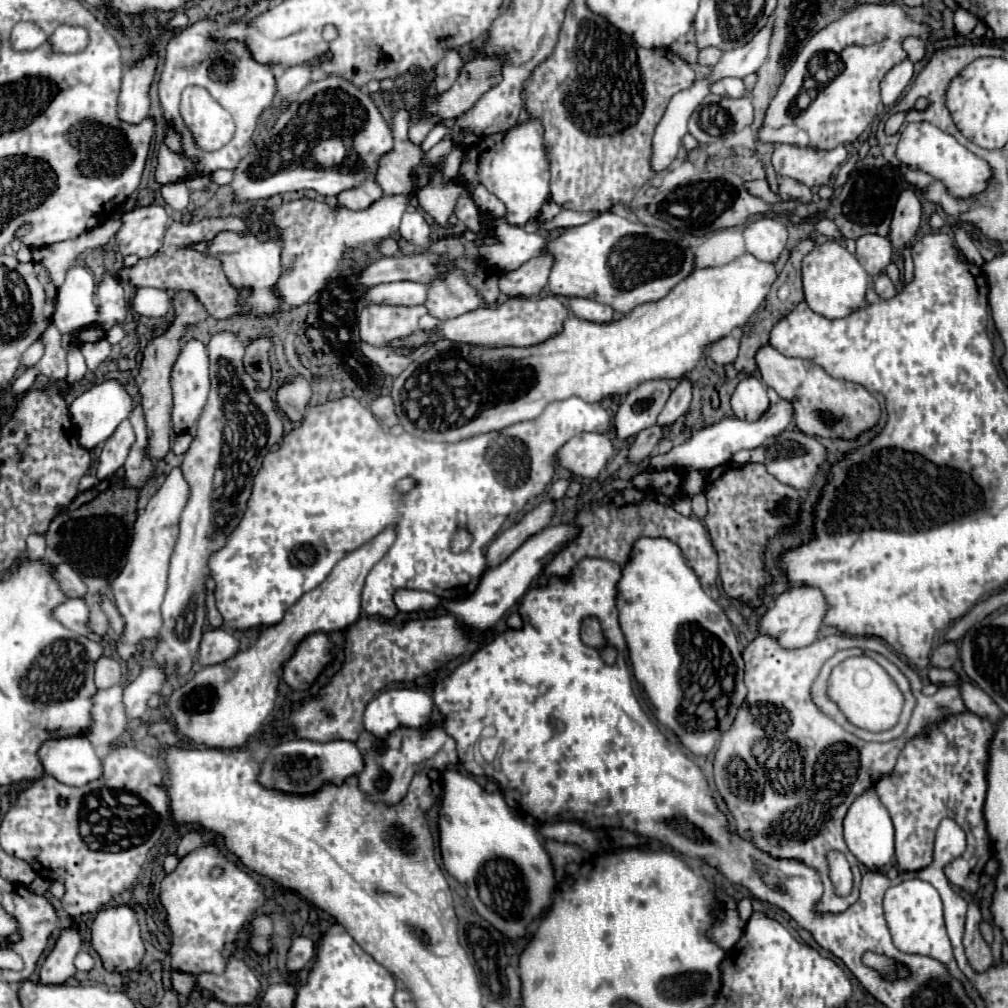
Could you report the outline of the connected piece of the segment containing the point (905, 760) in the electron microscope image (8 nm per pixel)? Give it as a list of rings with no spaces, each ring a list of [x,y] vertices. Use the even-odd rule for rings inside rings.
[[[971,712],[949,714],[945,720],[929,724],[923,734],[907,740],[893,772],[875,784],[895,824],[895,858],[901,872],[921,870],[933,862],[935,830],[943,818],[953,818],[967,834],[967,850],[945,866],[945,876],[963,892],[977,892],[981,870],[993,854],[983,820],[985,764],[991,736],[993,726],[985,718]]]

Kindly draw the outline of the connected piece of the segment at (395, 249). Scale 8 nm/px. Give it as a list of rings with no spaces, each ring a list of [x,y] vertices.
[[[385,238],[385,240],[379,244],[379,252],[381,252],[383,256],[387,256],[387,258],[399,256],[399,246],[397,246],[397,242],[395,242],[393,238]]]

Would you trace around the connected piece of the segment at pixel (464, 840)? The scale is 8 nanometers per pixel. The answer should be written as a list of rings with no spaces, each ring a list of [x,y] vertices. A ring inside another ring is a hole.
[[[459,770],[443,772],[443,800],[439,810],[439,848],[445,870],[467,890],[469,900],[475,910],[501,930],[511,940],[521,938],[527,932],[527,926],[551,904],[553,896],[553,866],[549,854],[545,854],[543,844],[539,842],[535,828],[525,820],[511,814],[499,792],[485,792],[473,776],[461,774]]]

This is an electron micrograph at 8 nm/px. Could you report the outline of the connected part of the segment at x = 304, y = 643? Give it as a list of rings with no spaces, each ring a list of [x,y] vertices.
[[[323,632],[309,634],[297,644],[295,654],[287,662],[283,662],[281,668],[283,680],[295,690],[305,690],[315,682],[315,678],[329,664],[329,660],[331,660],[329,638]]]

